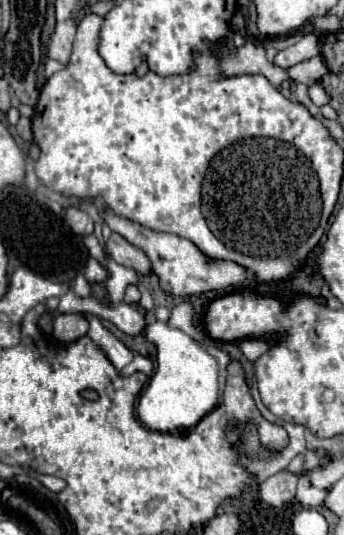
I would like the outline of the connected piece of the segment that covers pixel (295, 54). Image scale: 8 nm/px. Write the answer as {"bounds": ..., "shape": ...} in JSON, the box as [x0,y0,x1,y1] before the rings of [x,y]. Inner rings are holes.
{"bounds":[274,33,320,69],"shape":[[[308,33],[308,35],[304,35],[302,41],[298,41],[296,45],[280,51],[280,53],[276,55],[274,63],[280,65],[280,67],[284,67],[284,69],[288,69],[288,67],[292,67],[292,65],[296,65],[296,63],[300,63],[300,61],[306,61],[306,59],[310,59],[310,57],[316,57],[316,55],[320,55],[318,37],[316,37],[314,33]]]}

